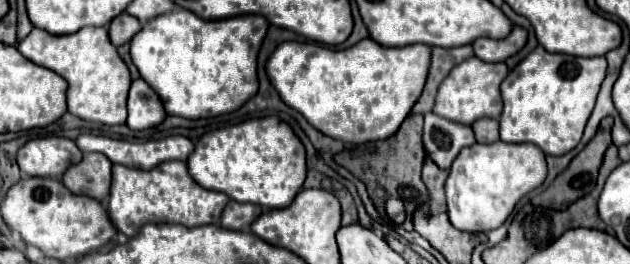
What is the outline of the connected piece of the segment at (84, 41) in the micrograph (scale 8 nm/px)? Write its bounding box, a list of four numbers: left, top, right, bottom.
[19,27,131,125]

